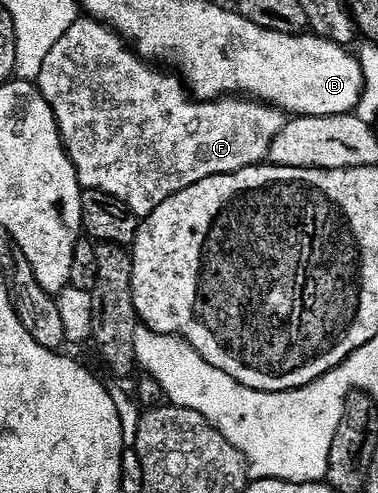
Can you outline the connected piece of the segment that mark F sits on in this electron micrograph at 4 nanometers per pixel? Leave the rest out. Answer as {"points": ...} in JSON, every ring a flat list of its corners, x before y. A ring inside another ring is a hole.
{"points":[[80,19,64,31,64,39,48,51,48,59,44,59,44,71,40,71,36,82,38,89,44,95,48,107,52,107,52,115,58,124,58,133,62,137,62,146,65,147,67,155,72,159,76,167,78,183,83,190,95,189,104,191,116,199,123,201,133,213,140,219,149,217,164,199,184,191,184,187,192,187,200,183,200,179,208,179,212,175,224,175,225,173,235,173,244,167,263,164,270,156,272,139,280,135,282,128,286,126,288,117,281,109,274,108,269,103,263,103,257,99,243,99,238,95,227,95,217,101,199,101,188,92,185,84,177,76,165,77,162,73,157,73,143,58,139,57,127,42,123,41,109,25,103,25,100,21,93,19]]}

